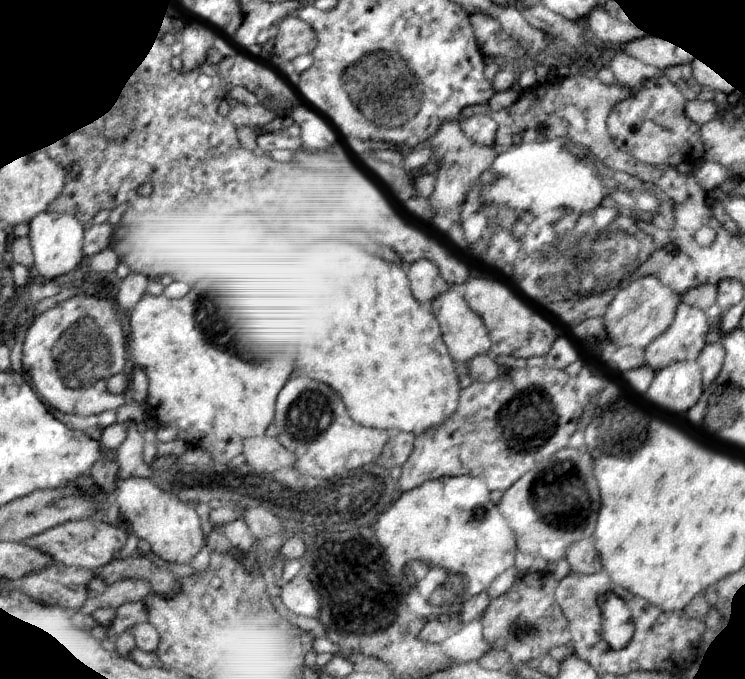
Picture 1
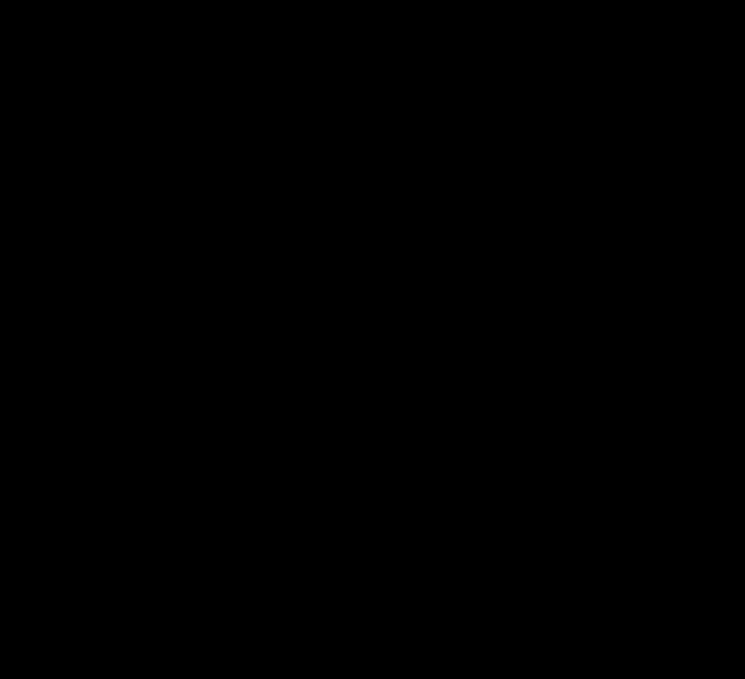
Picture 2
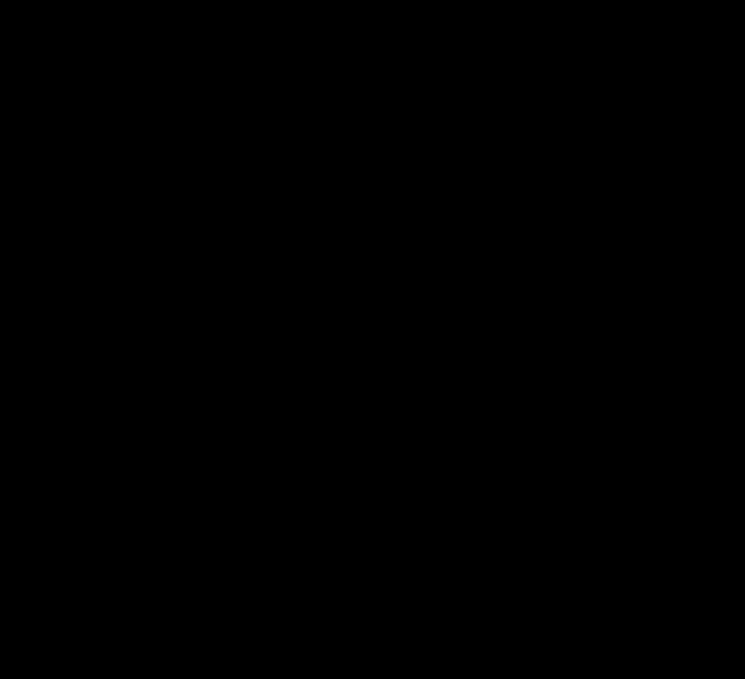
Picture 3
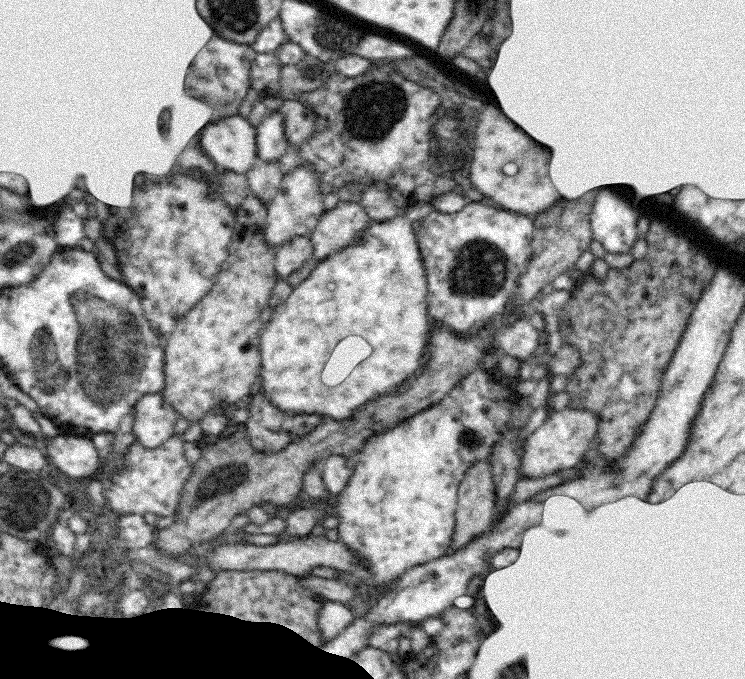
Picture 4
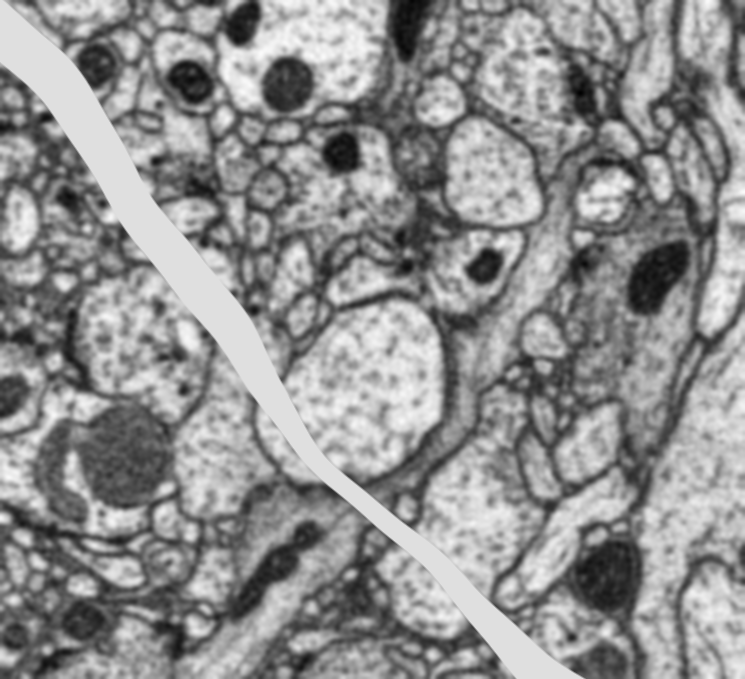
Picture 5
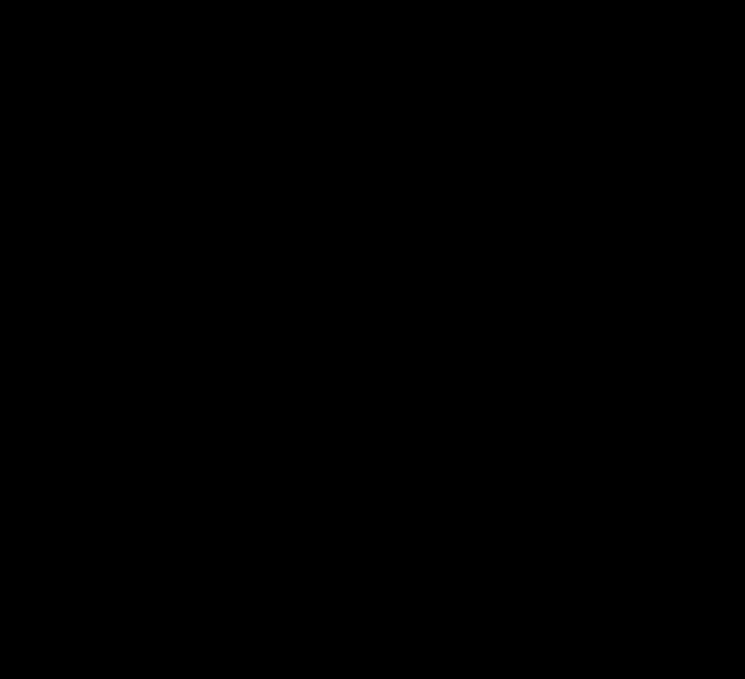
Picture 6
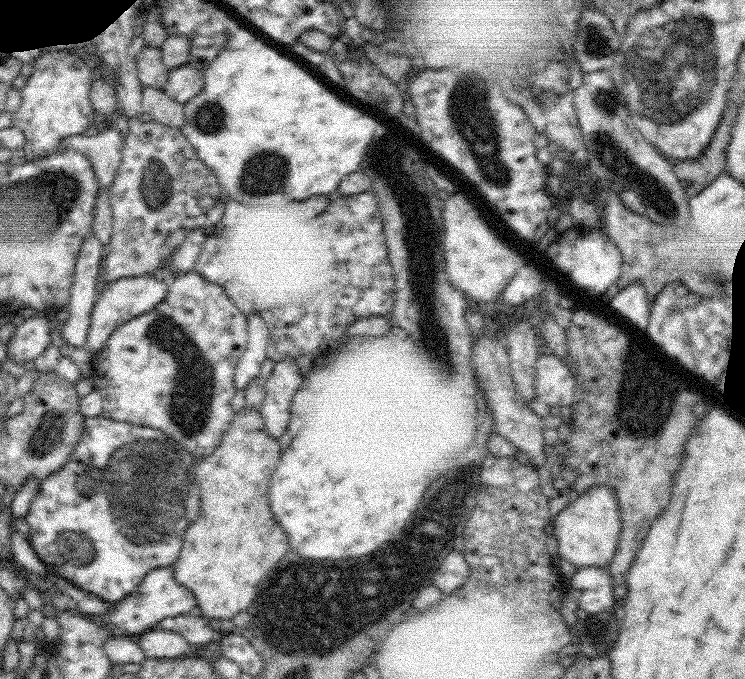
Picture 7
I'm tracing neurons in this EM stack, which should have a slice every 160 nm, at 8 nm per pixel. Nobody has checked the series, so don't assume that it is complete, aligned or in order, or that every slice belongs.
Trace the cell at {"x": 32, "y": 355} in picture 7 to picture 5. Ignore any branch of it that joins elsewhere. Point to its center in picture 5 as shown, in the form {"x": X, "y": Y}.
{"x": 20, "y": 225}

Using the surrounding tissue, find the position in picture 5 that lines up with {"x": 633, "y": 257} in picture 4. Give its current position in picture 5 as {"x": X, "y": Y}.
{"x": 635, "y": 232}

